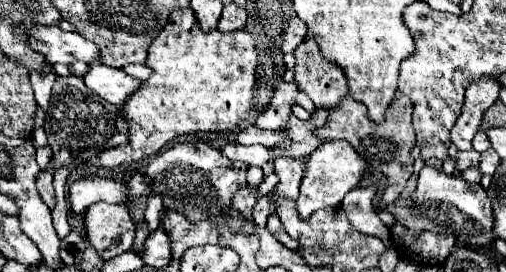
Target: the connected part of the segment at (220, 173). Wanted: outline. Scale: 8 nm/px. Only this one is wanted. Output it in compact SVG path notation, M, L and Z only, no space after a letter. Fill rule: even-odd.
M177 143L155 155L141 173L149 179L153 193L163 195L163 213L179 211L191 223L207 219L215 227L229 227L231 233L239 233L247 223L245 217L231 207L235 191L247 185L247 165L227 159L219 149L213 149L207 143Z

